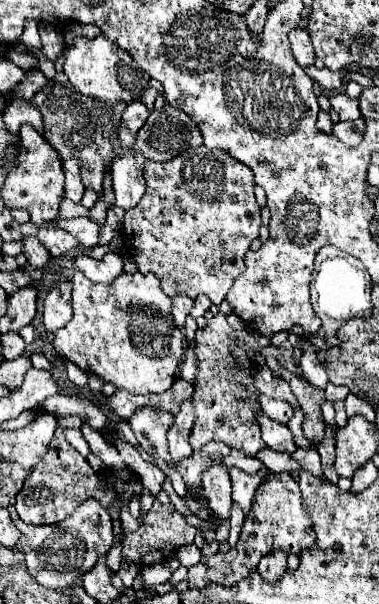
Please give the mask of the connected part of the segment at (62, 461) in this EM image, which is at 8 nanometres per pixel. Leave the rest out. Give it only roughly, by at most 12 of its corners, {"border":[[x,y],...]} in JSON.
{"border":[[58,429],[16,497],[26,523],[60,523],[86,499],[122,509],[128,469],[96,473]]}

